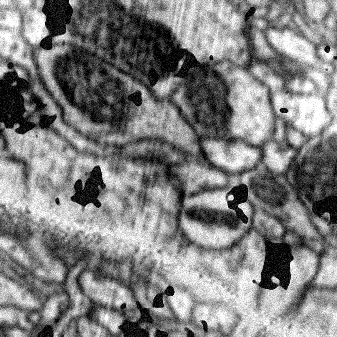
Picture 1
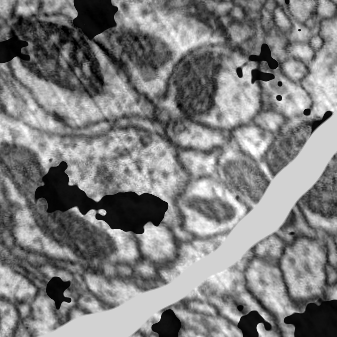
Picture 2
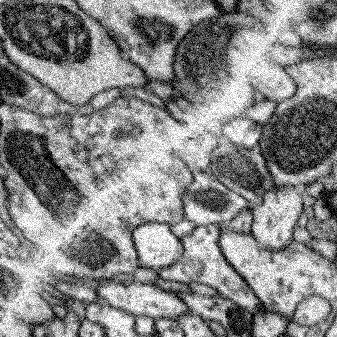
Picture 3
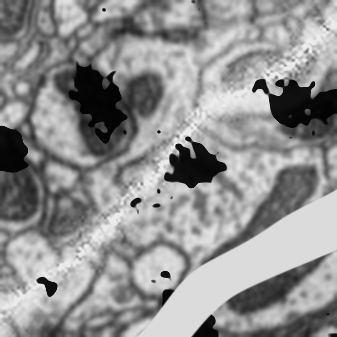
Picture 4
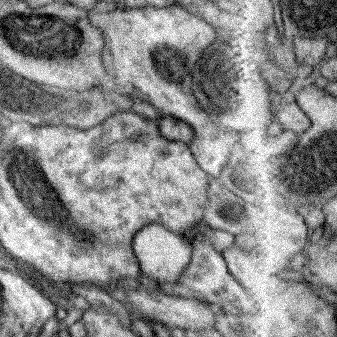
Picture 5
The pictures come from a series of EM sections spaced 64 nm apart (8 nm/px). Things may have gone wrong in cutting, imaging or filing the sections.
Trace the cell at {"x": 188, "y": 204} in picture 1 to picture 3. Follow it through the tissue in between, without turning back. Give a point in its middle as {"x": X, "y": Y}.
{"x": 208, "y": 202}

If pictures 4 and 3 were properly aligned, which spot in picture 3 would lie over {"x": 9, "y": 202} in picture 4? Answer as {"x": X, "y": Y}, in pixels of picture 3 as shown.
{"x": 296, "y": 149}

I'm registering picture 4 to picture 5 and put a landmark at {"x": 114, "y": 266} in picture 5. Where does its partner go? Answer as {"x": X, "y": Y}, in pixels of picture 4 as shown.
{"x": 227, "y": 321}

